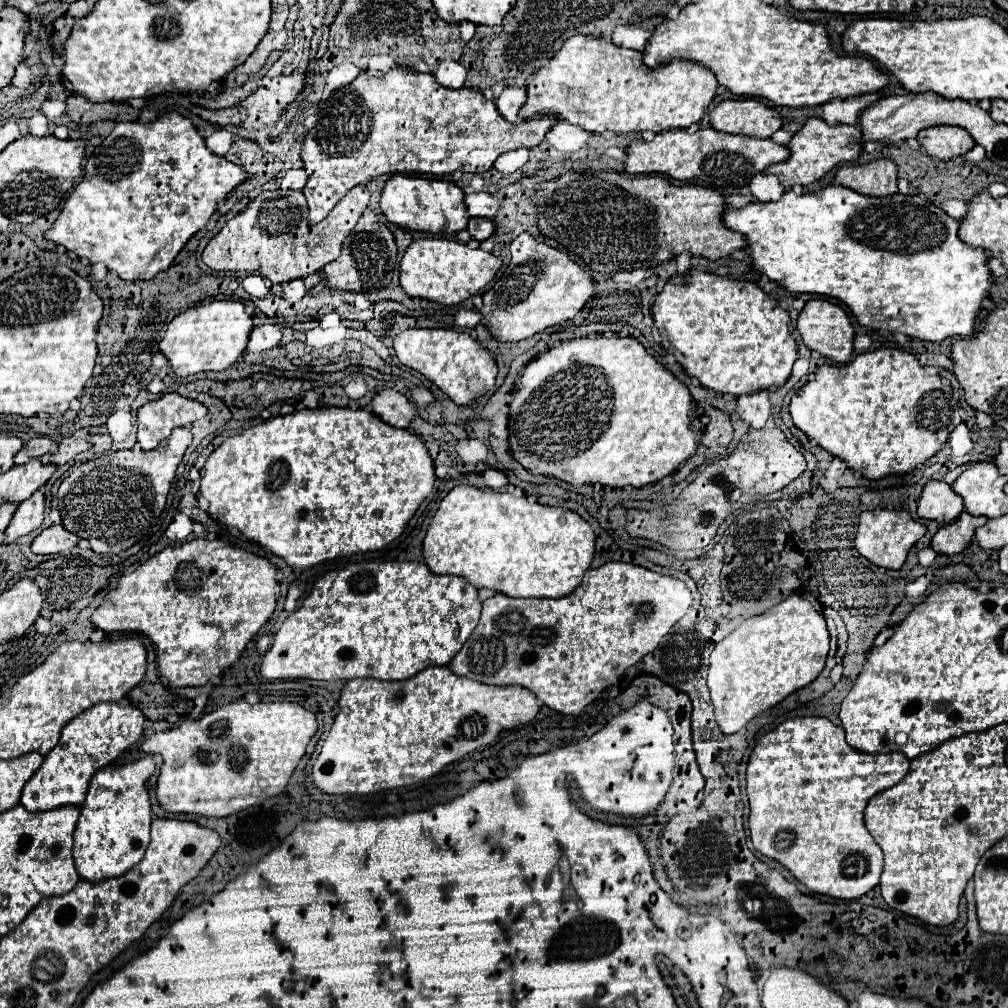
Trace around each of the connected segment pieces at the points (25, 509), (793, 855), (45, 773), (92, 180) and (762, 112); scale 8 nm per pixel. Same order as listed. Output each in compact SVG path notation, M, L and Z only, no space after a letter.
M34 492L28 500L18 504L18 510L12 516L12 522L4 530L4 544L10 544L30 532L34 532L44 520L44 492Z
M802 716L782 722L774 732L762 736L750 754L746 768L746 792L750 802L750 840L754 848L786 866L810 892L838 900L856 900L872 890L882 874L882 850L864 826L864 808L872 796L892 788L908 774L910 760L900 754L864 754L848 746L844 730L828 718Z
M100 702L84 710L64 726L58 746L44 756L44 764L26 782L20 804L24 804L24 808L30 812L54 810L66 804L80 806L80 802L86 798L90 778L142 738L144 722L144 714L130 704L124 706L120 702Z
M166 112L164 116L156 118L154 122L150 124L142 124L142 122L120 122L116 124L116 128L112 130L112 134L96 148L96 152L88 158L86 162L86 168L84 168L84 176L82 180L76 184L76 188L72 190L72 194L66 198L64 202L64 208L60 212L60 216L56 218L56 222L50 226L50 230L44 234L44 238L48 238L50 242L54 244L62 244L68 252L74 252L78 258L86 258L90 260L92 264L94 262L104 262L108 266L108 270L116 272L122 280L150 280L154 278L160 270L168 270L168 266L174 262L176 254L184 248L184 244L198 232L202 230L210 216L216 212L216 206L220 200L224 200L228 196L228 192L232 192L238 184L242 184L246 180L246 172L242 166L236 166L232 162L228 162L226 158L222 156L216 156L212 154L206 144L204 144L204 138L196 132L194 124L186 118L186 116L180 116L178 112Z
M724 100L710 112L712 128L730 134L770 138L782 128L780 114L760 100Z

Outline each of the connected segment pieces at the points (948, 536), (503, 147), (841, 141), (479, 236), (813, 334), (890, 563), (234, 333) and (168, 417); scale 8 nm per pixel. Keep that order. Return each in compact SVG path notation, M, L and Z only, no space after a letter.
M962 512L954 522L942 526L934 538L932 538L932 548L938 552L938 554L948 554L948 556L954 556L954 554L960 554L974 538L974 530L978 526L984 526L988 518L984 516L972 516L968 512Z
M396 68L388 70L380 78L360 72L352 84L332 92L332 96L322 104L318 116L318 124L308 132L302 150L304 170L308 172L308 182L302 192L310 208L310 224L322 222L350 188L368 184L376 176L396 172L442 176L456 170L482 174L492 168L500 154L508 150L538 146L550 132L550 128L558 122L556 116L542 116L524 120L520 124L510 124L498 114L494 102L488 100L482 92L474 92L470 88L450 90L440 86L432 74L416 74Z
M810 118L804 128L794 134L794 138L788 144L790 148L790 158L786 162L774 164L766 168L764 174L774 174L780 184L790 190L792 186L808 186L816 180L820 180L828 170L832 170L838 164L844 162L856 162L862 152L860 144L860 128L858 126L848 126L848 124L838 124L838 126L828 126L822 118Z
M470 218L468 232L470 232L470 236L474 240L482 242L482 240L486 240L486 238L490 238L494 234L494 224L490 220L486 220L486 218Z
M822 298L806 302L802 312L798 314L798 326L796 328L798 328L798 332L802 336L802 342L806 344L808 350L816 350L822 356L832 358L838 364L850 362L852 352L854 352L854 346L852 346L854 328L850 324L850 318L846 316L844 308L840 308L838 304L832 304L832 302L822 300Z
M876 508L872 512L862 512L860 514L860 524L858 524L858 534L856 534L856 550L870 560L876 566L884 566L890 570L900 570L902 564L906 562L906 556L910 548L926 534L926 526L920 522L914 522L906 510L900 512L890 512L884 508Z
M216 300L178 314L168 324L166 336L160 342L160 352L170 360L178 378L186 378L208 370L226 370L244 354L248 334L252 332L252 328L252 316L246 312L242 302Z
M164 394L162 398L158 400L152 400L148 404L144 404L140 410L138 410L138 444L142 450L154 450L162 440L170 438L172 430L178 428L178 426L188 426L192 424L194 420L200 420L206 416L206 406L202 406L200 402L196 400L190 400L190 398L184 398L180 394Z

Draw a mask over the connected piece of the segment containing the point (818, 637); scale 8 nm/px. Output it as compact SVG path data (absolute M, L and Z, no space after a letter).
M796 594L768 612L742 622L710 654L708 688L720 730L724 734L742 730L760 712L814 682L826 664L828 642L824 616Z

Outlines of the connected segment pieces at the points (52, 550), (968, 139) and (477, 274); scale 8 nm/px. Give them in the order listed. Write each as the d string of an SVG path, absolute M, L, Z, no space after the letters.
M62 524L60 526L50 526L44 532L40 532L34 542L32 542L32 552L34 554L58 554L68 548L74 548L78 544L78 536L68 532Z
M958 126L924 128L920 130L916 140L928 152L928 156L938 160L950 160L954 156L962 156L976 144L972 136Z
M424 238L408 246L400 262L400 286L412 298L416 296L444 306L458 306L460 302L474 296L488 282L492 282L500 266L500 258L480 248L468 248L462 242L444 238Z

